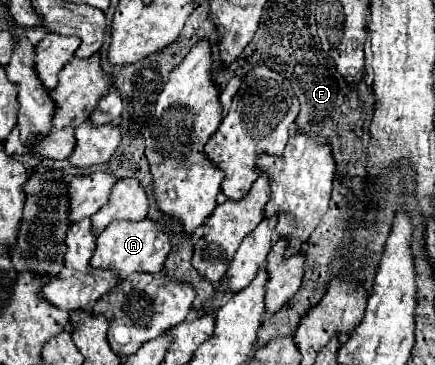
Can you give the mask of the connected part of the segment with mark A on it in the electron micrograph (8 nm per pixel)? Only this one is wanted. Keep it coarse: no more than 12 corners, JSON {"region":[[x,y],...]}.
{"region":[[113,221],[97,237],[93,269],[117,279],[159,273],[165,223]]}

